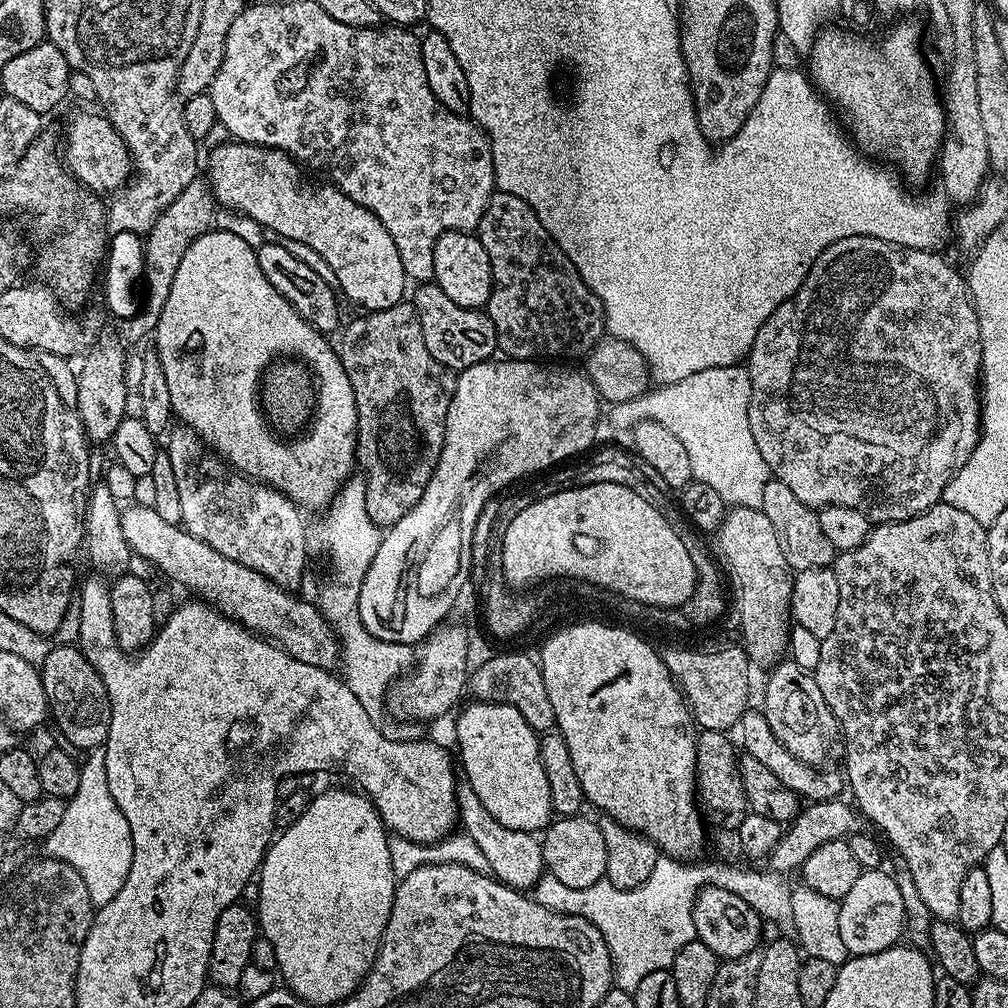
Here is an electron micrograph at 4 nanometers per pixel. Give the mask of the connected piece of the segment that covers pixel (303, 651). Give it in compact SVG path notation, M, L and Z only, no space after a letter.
M135 502L129 505L129 508L125 507L120 514L122 534L126 534L126 542L139 559L141 556L142 559L149 560L162 575L169 576L173 580L171 581L173 585L181 584L182 587L189 588L192 591L189 593L211 604L223 616L229 616L249 632L255 632L257 636L271 640L276 647L290 654L290 658L298 662L306 662L315 668L332 670L337 667L340 659L340 642L313 601L311 604L308 600L299 600L289 589L279 588L274 581L258 574L258 570L250 570L250 566L242 566L242 562L234 562L234 558L226 558L226 554L218 554L214 546L206 546L206 542L194 538L194 534L187 532L180 524L166 522L166 518L161 518L155 508L144 508Z

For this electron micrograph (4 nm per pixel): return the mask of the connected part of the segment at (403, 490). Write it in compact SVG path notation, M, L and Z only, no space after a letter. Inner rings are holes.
M401 302L386 310L368 312L361 316L364 316L361 320L350 321L348 329L346 324L339 333L338 355L340 368L356 404L356 455L366 486L366 510L373 522L387 530L422 499L434 474L442 454L446 414L454 398L456 376L440 364L438 358L430 354L430 350L426 350L426 338L422 338L422 326L418 322L416 307L411 302Z

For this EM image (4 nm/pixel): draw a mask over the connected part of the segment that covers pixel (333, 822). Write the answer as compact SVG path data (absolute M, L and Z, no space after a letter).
M332 788L313 795L302 818L269 843L258 869L259 931L274 946L279 979L310 1006L335 1006L360 987L376 960L398 883L390 866L388 829L380 821L375 804L359 791L351 791Z

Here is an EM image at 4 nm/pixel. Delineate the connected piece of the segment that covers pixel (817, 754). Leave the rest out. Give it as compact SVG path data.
M788 658L777 663L767 676L762 711L778 742L782 742L782 746L786 746L786 750L790 750L794 758L798 758L803 764L809 764L811 768L820 770L825 766L835 765L832 763L835 760L837 763L844 754L844 732L830 706L826 706L826 698L822 698L822 690L818 690L815 675Z

